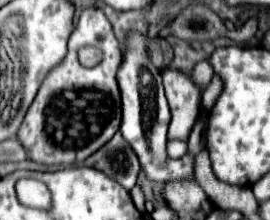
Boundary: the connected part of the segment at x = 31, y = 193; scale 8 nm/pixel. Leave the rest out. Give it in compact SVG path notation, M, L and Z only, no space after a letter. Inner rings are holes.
M20 180L16 194L22 204L50 204L50 190L38 180Z

